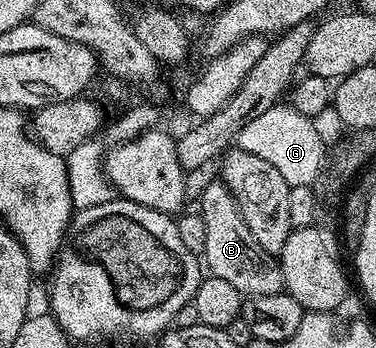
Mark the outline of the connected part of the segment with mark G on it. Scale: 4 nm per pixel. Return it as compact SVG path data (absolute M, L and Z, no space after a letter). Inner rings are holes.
M279 104L270 108L267 112L257 113L254 117L245 122L244 128L239 132L236 144L241 150L252 152L268 164L272 164L286 183L290 186L308 186L313 185L315 179L325 162L326 144L323 144L322 138L313 123L315 122L309 115L302 114L290 104Z

